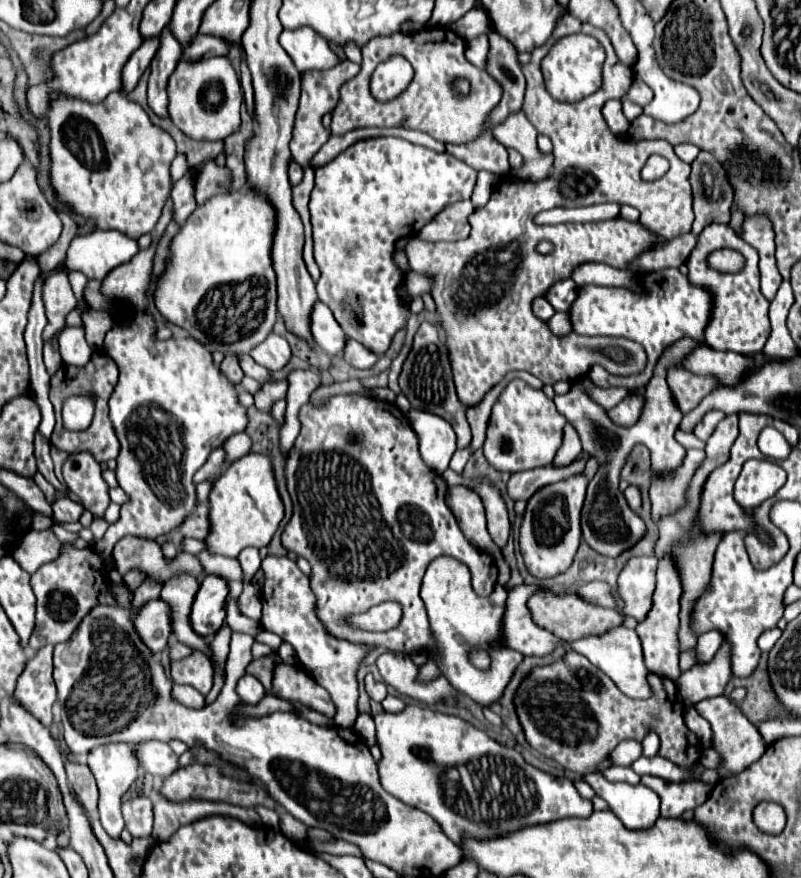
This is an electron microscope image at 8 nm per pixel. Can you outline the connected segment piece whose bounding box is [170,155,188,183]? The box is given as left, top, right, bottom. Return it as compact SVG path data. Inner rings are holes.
M178 155L178 157L172 161L172 167L170 167L170 173L174 173L174 183L184 175L186 169L188 169L186 157L184 157L184 155Z

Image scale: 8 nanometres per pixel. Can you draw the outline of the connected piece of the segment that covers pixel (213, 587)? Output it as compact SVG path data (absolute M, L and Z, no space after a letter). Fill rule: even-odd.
M206 575L196 601L192 605L192 629L206 637L216 633L226 617L226 599L228 599L228 581L218 575Z

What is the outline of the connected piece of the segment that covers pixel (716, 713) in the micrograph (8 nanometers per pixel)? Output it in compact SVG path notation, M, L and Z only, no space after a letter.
M724 695L714 697L714 699L704 699L698 701L696 711L712 725L712 741L714 741L714 749L720 753L722 763L718 765L718 775L720 777L728 777L728 775L738 775L740 771L744 771L746 767L750 767L754 761L758 761L762 757L762 753L766 751L766 741L760 735L758 727L752 725L748 719L742 714L739 707L734 703L730 703Z

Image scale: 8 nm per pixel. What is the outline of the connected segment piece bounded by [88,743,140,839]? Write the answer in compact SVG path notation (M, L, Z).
M110 743L110 745L96 747L88 755L88 765L90 765L90 769L92 769L94 777L96 777L98 791L100 791L100 799L98 799L100 823L102 823L104 831L110 837L118 839L122 829L124 829L124 819L122 819L122 811L120 811L120 799L130 789L130 785L138 779L138 773L140 773L140 761L136 757L136 747L130 745L130 743Z

